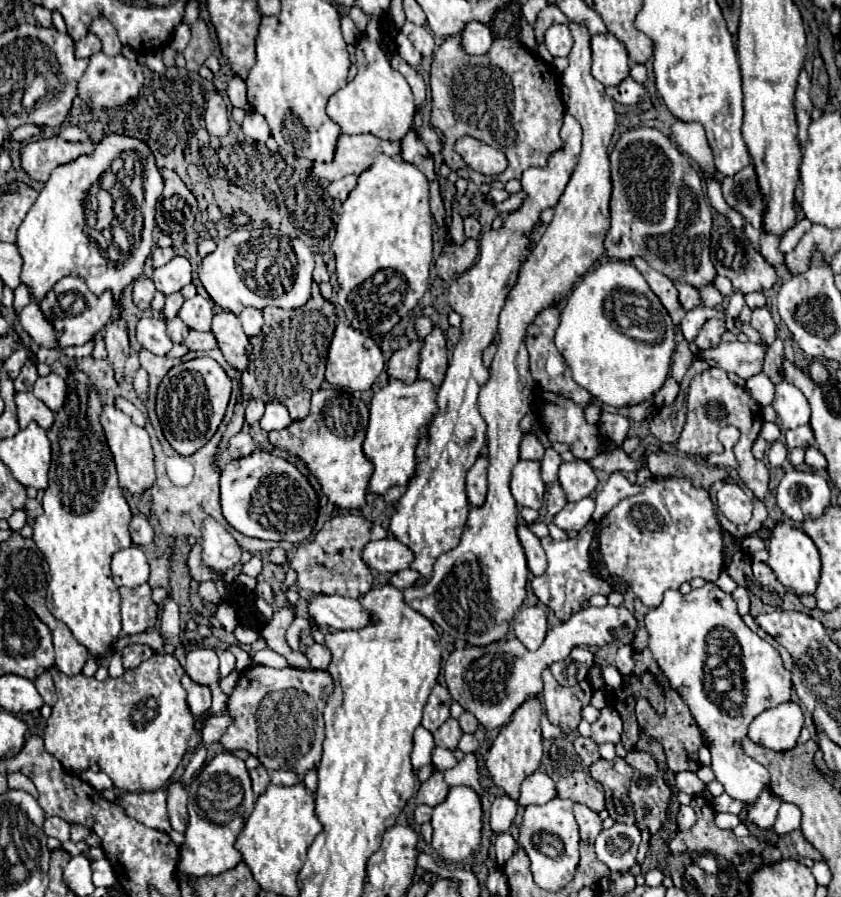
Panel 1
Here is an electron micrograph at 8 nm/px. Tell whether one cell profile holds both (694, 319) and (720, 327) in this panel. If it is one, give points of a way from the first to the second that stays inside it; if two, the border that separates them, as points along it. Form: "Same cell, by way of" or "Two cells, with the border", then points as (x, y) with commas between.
Two cells, with the border (701, 351), (696, 346), (695, 339), (698, 337), (700, 330), (703, 328), (703, 325), (709, 319), (712, 318), (719, 318), (725, 321)

